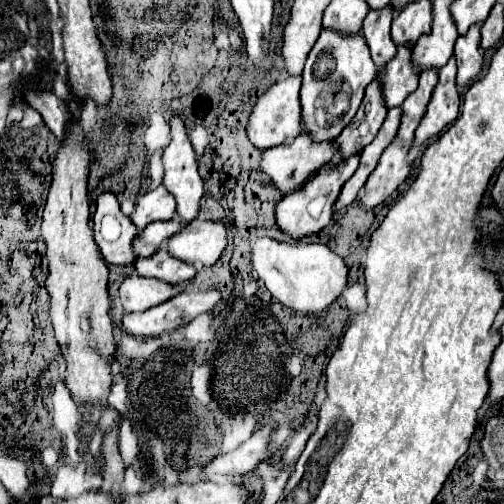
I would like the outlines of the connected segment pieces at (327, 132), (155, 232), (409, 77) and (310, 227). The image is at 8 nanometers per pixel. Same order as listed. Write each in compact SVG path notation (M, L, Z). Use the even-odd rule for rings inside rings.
M321 28L321 34L317 38L317 44L311 48L307 62L305 62L305 70L303 70L303 86L301 86L301 106L303 106L303 126L305 130L313 132L315 140L329 140L329 138L337 138L341 134L341 130L351 122L353 114L359 108L359 102L363 98L363 90L369 84L369 80L373 80L377 74L377 66L373 64L371 56L369 56L369 46L365 44L365 38L361 36L361 32L357 36L341 36L339 32L329 32L327 28ZM333 82L347 82L349 84L349 110L335 118L333 124L329 126L321 126L321 130L317 130L317 98L321 94L321 90L325 90L329 84Z
M175 220L153 222L145 230L141 230L141 236L137 236L137 240L133 240L133 252L137 252L137 256L151 256L157 248L167 242L167 238L171 238L179 230L181 222Z
M397 48L395 58L389 60L381 72L387 108L401 106L403 100L417 88L419 76L421 72L413 72L413 52L409 52L409 48Z
M361 152L349 156L349 160L341 160L341 164L325 164L321 166L321 170L317 170L301 188L297 188L297 192L283 196L283 200L277 204L277 226L287 232L293 240L301 240L305 236L317 234L319 230L323 230L325 226L331 224L333 220L333 206L337 202L337 196L343 188L343 184L353 176L353 172L359 166L359 158Z

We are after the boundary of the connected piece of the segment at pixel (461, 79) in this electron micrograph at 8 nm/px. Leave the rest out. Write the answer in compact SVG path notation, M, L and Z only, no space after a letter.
M473 24L465 36L459 36L455 40L455 58L457 58L457 84L467 86L471 80L475 80L481 72L483 66L483 56L481 56L481 24Z

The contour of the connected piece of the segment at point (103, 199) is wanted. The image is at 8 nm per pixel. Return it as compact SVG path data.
M103 192L97 198L97 210L93 216L95 240L101 254L109 264L133 264L131 240L139 234L135 224L121 212L119 200L111 192Z

